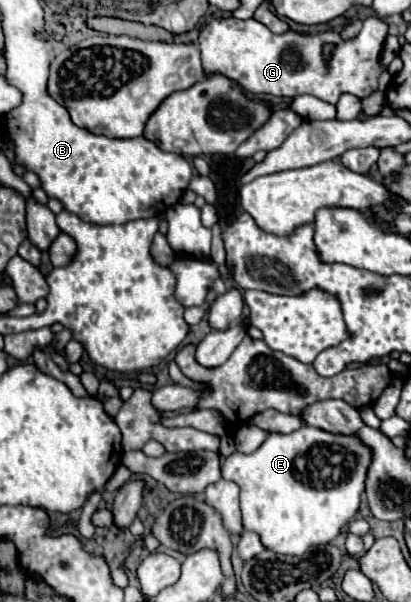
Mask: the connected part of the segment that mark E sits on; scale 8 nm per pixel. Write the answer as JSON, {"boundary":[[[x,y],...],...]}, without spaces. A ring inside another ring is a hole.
{"boundary":[[[301,425],[289,435],[271,433],[255,453],[231,453],[221,465],[221,475],[241,487],[247,531],[255,531],[261,543],[275,553],[303,555],[309,547],[331,543],[341,527],[357,515],[369,465],[371,449],[359,437]],[[329,465],[335,467],[335,481],[321,481],[319,475]]]}

